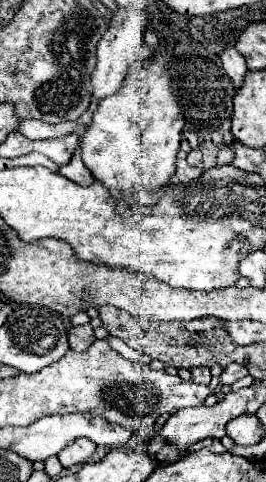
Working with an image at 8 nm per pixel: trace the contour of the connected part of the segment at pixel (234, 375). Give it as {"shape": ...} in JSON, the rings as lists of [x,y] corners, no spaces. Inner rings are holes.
{"shape":[[[229,364],[223,370],[223,374],[221,374],[221,384],[223,386],[231,386],[233,382],[241,380],[243,376],[247,376],[247,368],[245,366],[241,366],[241,364]]]}

